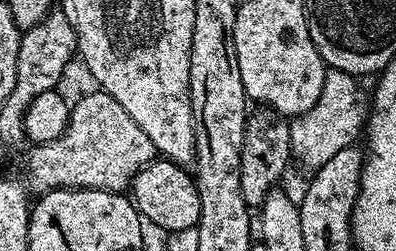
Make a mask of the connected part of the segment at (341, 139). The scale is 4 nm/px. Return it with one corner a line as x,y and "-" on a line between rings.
328,68
324,73
322,94
318,102
314,104
310,111
304,112
303,115
295,117
290,123
291,130
291,148
293,157
306,158
314,160
316,164
328,161
338,154
344,148
353,147
358,141
357,138
362,132
362,124
366,122
366,112
360,109
360,94
358,92
359,81
349,75
346,71
340,71
337,68

